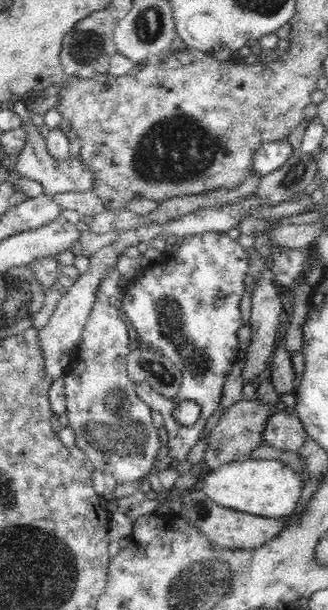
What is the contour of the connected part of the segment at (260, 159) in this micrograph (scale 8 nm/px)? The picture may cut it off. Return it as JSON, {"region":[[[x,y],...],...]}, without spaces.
{"region":[[[283,139],[264,143],[249,158],[253,161],[253,170],[263,178],[270,172],[281,168],[289,160],[293,150],[291,144]]]}

